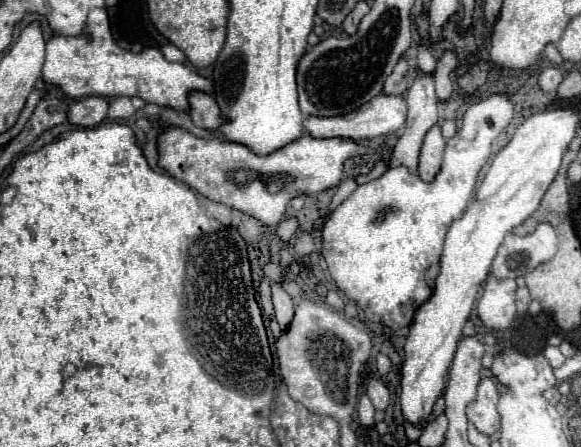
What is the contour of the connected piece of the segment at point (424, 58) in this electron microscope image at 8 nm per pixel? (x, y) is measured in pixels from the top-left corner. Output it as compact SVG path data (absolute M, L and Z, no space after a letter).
M419 47L419 55L417 55L417 61L419 61L419 69L427 75L431 75L437 67L437 59L429 53L427 47Z

